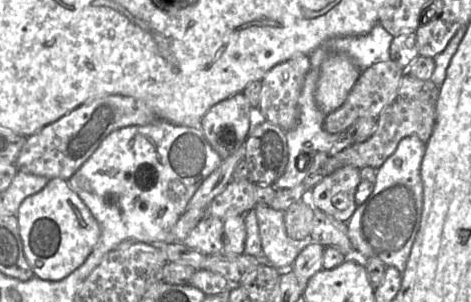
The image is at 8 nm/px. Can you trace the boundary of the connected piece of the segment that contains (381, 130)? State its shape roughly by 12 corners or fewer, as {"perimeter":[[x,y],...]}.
{"perimeter":[[405,73],[364,142],[316,153],[311,191],[345,166],[377,170],[411,135],[427,144],[439,87]]}

